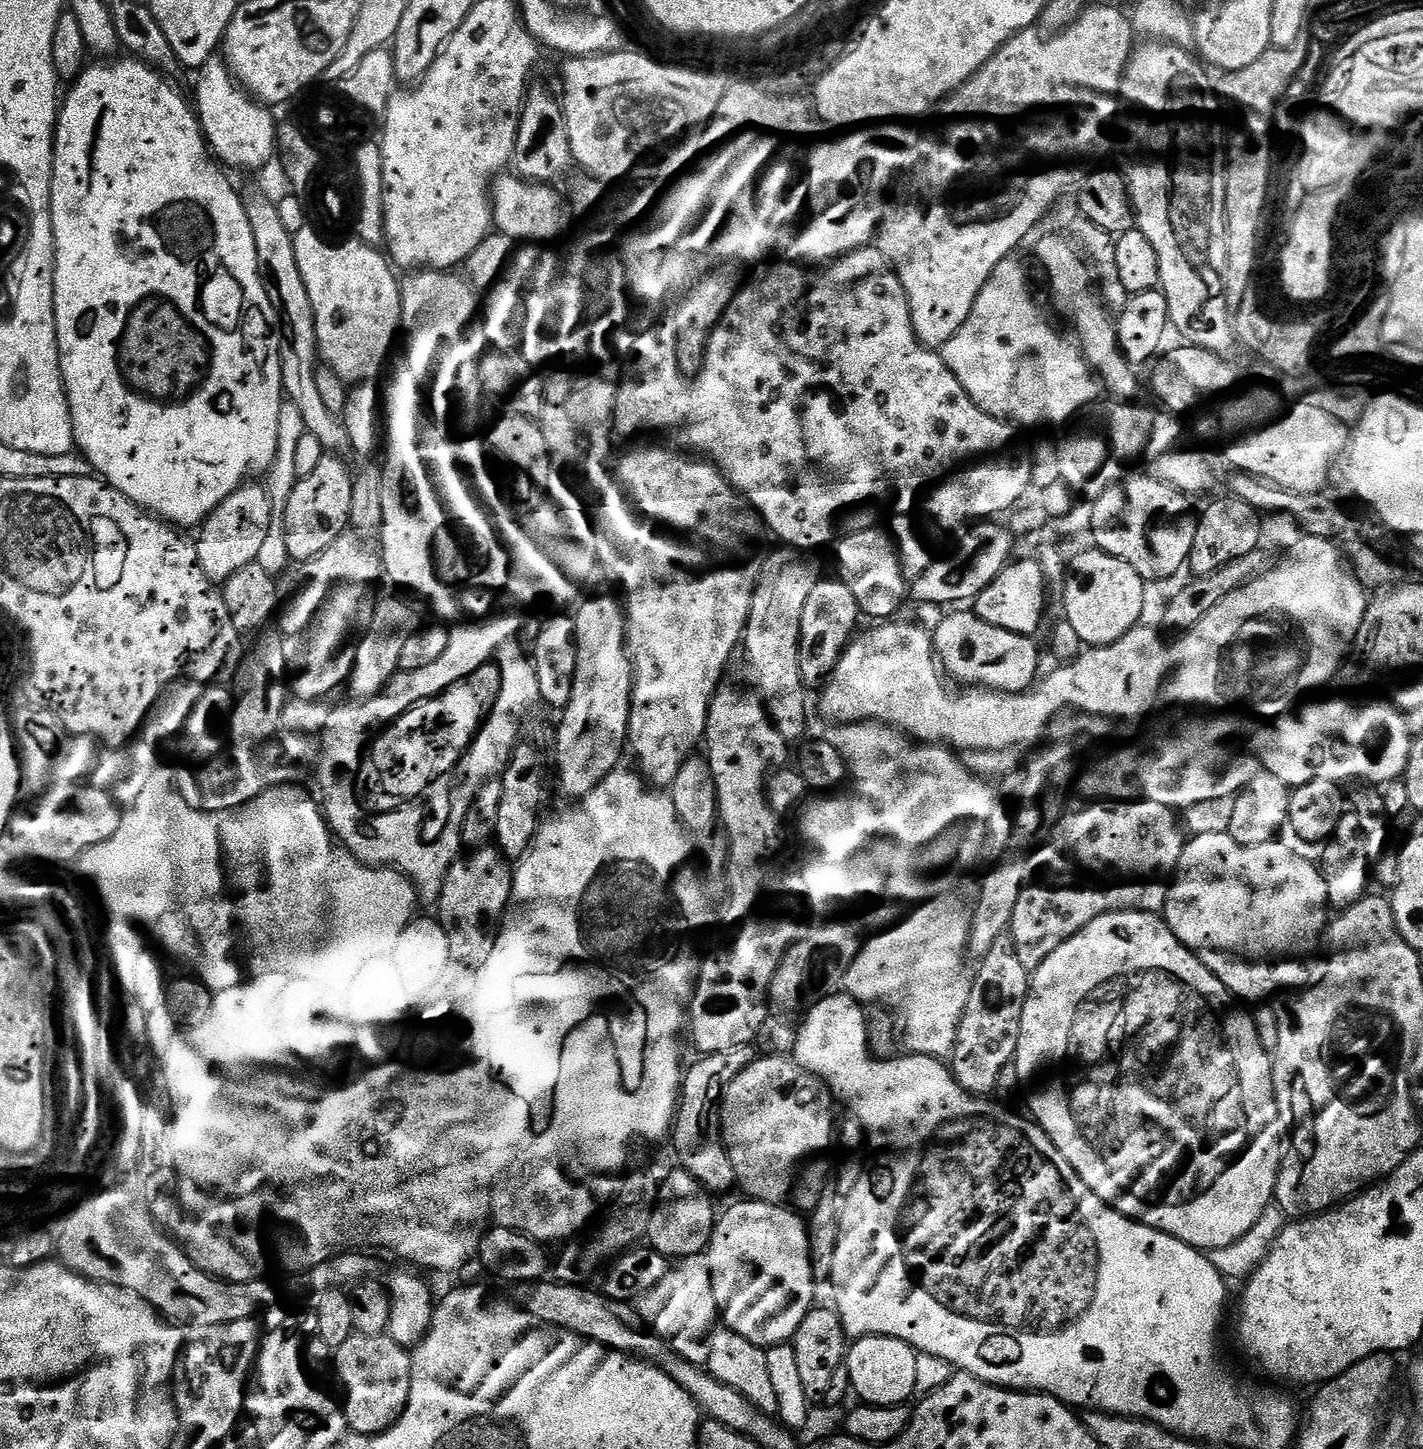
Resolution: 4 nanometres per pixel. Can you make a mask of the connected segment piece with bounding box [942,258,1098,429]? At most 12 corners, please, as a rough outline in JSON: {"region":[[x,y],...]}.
{"region":[[1016,258],[942,355],[986,414],[1066,423],[1096,396]]}

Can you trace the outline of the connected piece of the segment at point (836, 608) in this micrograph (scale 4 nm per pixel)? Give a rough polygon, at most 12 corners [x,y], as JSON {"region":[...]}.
{"region":[[840,579],[806,598],[800,673],[823,685],[861,619]]}

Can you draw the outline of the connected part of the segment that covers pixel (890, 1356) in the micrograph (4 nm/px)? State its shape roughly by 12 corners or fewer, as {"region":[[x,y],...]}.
{"region":[[889,1336],[851,1341],[846,1376],[863,1403],[907,1405],[915,1348]]}

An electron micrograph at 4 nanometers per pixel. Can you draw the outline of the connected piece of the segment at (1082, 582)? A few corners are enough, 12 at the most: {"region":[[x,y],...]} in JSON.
{"region":[[1099,550],[1077,551],[1065,617],[1081,645],[1141,623],[1146,581]]}

